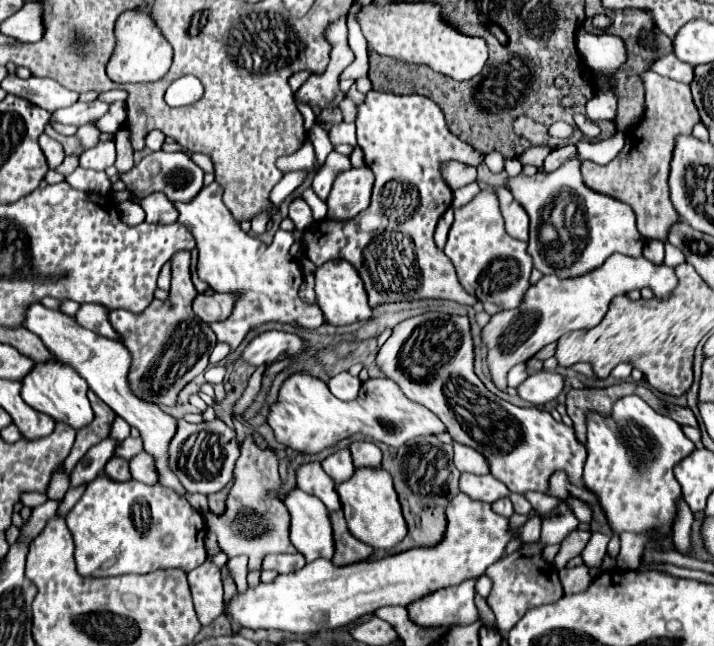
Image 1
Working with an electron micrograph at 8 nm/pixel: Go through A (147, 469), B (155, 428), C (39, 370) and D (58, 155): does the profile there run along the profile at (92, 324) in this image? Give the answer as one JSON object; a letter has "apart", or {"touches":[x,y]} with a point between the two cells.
{"A":"apart","B":{"touches":[94,331]},"C":"apart","D":"apart"}

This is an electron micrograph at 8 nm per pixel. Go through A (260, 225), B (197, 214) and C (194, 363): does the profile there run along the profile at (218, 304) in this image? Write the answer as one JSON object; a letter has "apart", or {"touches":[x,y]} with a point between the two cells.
{"A":"apart","B":{"touches":[233,306]},"C":{"touches":[195,313]}}

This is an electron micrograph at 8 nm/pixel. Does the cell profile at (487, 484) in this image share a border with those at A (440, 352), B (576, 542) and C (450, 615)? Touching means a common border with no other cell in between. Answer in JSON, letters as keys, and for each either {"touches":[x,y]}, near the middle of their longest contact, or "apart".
{"A":{"touches":[499,480]},"B":"apart","C":"apart"}

